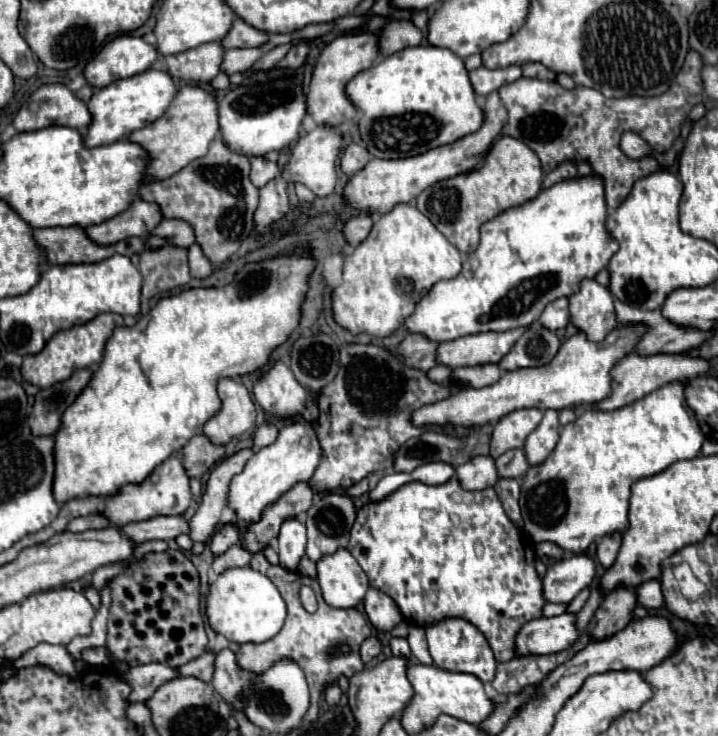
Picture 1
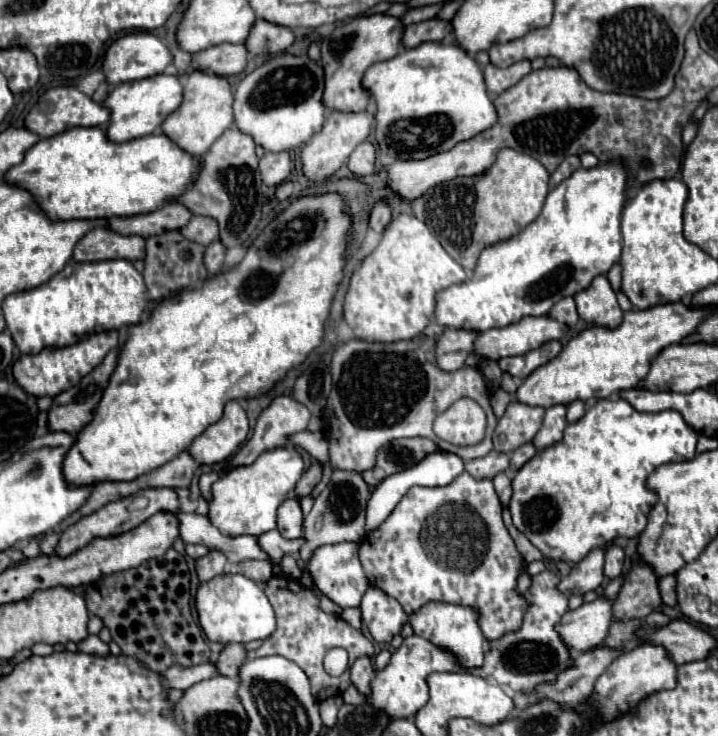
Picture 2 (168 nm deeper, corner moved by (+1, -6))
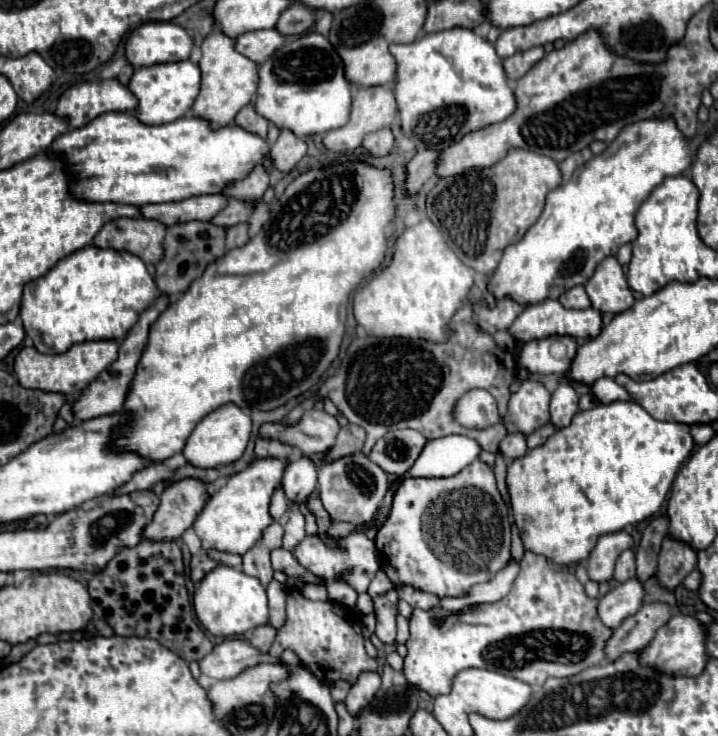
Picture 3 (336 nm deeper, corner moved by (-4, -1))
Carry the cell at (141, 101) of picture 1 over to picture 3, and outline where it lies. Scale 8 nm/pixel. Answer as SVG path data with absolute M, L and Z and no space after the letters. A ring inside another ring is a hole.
M190 61L140 67L134 69L134 75L128 85L130 89L134 89L134 97L138 97L138 117L142 117L146 125L162 125L166 121L176 121L178 117L188 115L200 91L200 69Z

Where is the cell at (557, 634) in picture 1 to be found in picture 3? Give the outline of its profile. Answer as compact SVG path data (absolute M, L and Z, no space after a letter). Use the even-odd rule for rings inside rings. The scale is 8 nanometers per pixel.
M630 579L624 583L618 583L614 589L610 589L606 595L598 599L598 617L608 629L618 629L618 625L626 619L632 617L642 605L642 585L638 579Z

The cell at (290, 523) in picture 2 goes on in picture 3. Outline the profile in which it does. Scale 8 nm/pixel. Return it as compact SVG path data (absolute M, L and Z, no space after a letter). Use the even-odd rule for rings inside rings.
M308 457L290 463L282 477L282 489L286 499L290 503L304 505L306 499L316 491L316 479L318 479L316 465Z

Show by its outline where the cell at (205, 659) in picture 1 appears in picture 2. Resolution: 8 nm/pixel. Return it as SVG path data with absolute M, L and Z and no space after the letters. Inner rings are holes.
M229 644L223 648L223 652L217 658L217 668L221 670L223 676L235 678L239 674L239 668L247 660L247 650L245 644Z

